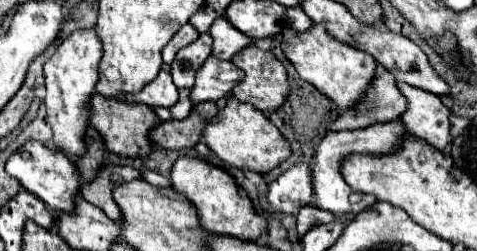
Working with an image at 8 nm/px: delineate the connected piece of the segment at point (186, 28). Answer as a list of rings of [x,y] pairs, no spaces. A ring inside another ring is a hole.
[[[185,23],[175,35],[173,35],[173,39],[163,47],[163,61],[165,63],[173,63],[173,59],[175,59],[175,53],[179,51],[179,49],[183,49],[185,45],[189,45],[191,41],[195,41],[199,37],[199,33],[189,25],[189,23]]]

